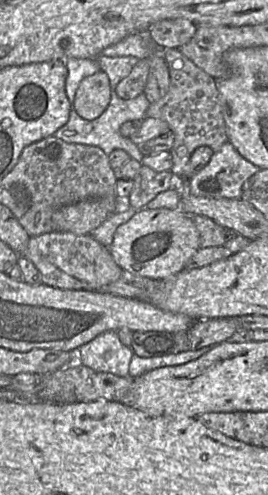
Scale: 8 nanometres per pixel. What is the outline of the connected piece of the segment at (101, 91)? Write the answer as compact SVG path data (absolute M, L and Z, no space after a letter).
M99 71L80 82L71 105L81 118L94 120L106 110L110 99L109 77L105 72Z

